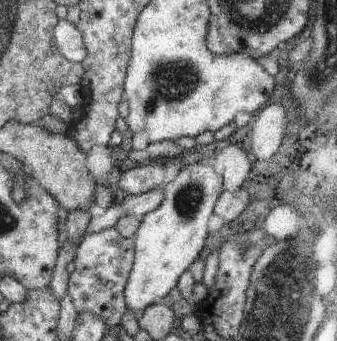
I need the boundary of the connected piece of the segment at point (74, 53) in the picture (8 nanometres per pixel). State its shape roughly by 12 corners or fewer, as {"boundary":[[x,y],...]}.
{"boundary":[[66,19],[53,29],[59,52],[82,64],[87,54],[80,30]]}

